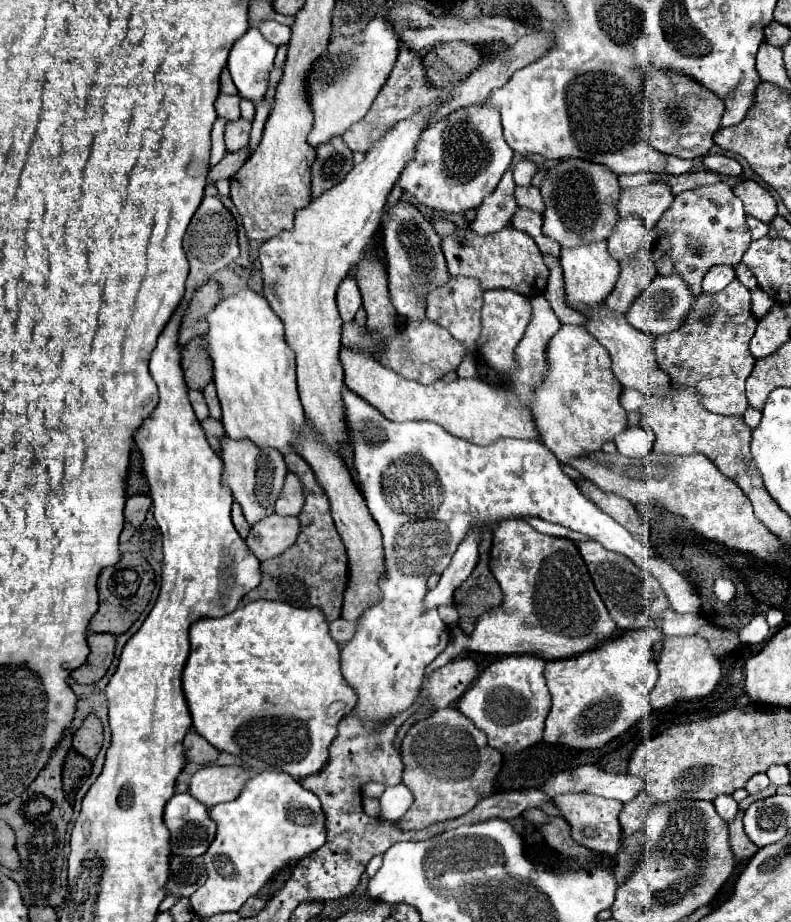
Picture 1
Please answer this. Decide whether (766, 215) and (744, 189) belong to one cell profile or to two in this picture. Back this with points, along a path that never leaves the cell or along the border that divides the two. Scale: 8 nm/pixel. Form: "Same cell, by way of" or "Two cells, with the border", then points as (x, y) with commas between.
Same cell, by way of (756, 200)

